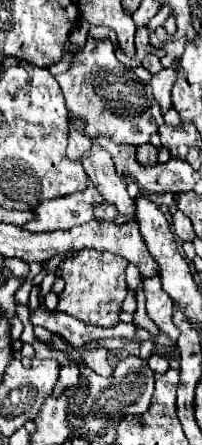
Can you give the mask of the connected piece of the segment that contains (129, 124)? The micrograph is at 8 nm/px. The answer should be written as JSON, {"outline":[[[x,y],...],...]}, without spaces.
{"outline":[[[88,37],[86,45],[72,53],[70,67],[56,75],[56,81],[66,99],[68,113],[84,123],[86,137],[106,135],[116,143],[142,145],[158,131],[160,125],[164,125],[160,105],[152,97],[150,83],[140,81],[132,69],[124,67],[116,59],[110,41]]]}

